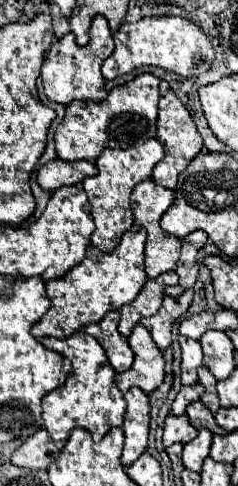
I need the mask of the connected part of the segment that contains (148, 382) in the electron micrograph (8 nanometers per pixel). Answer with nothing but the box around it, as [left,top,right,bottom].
[115,324,165,392]

